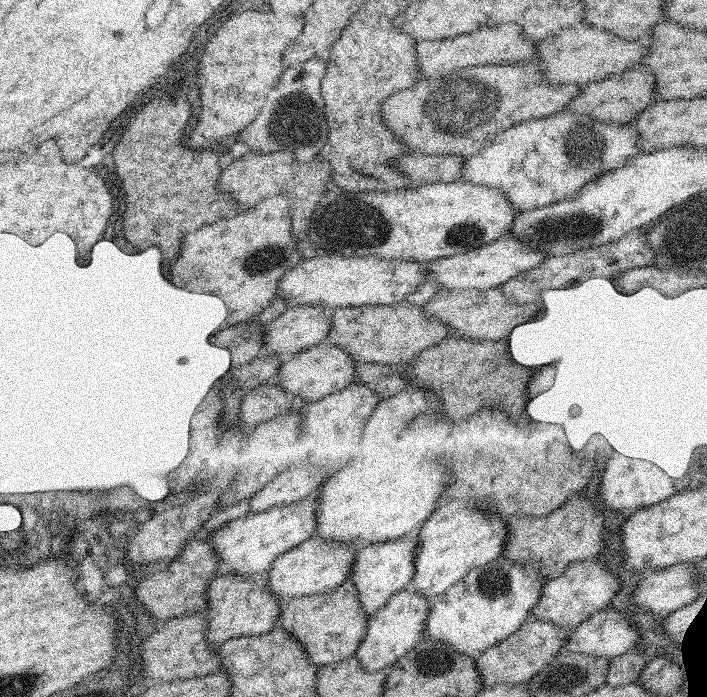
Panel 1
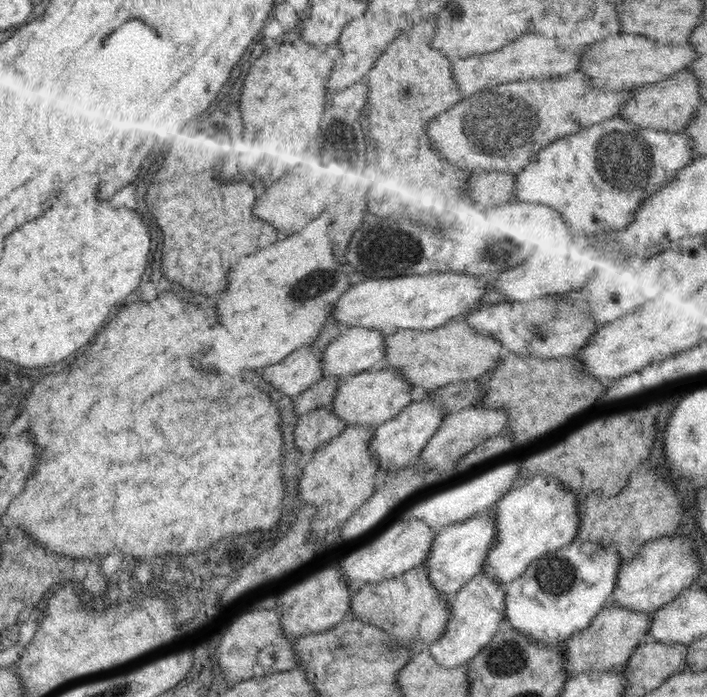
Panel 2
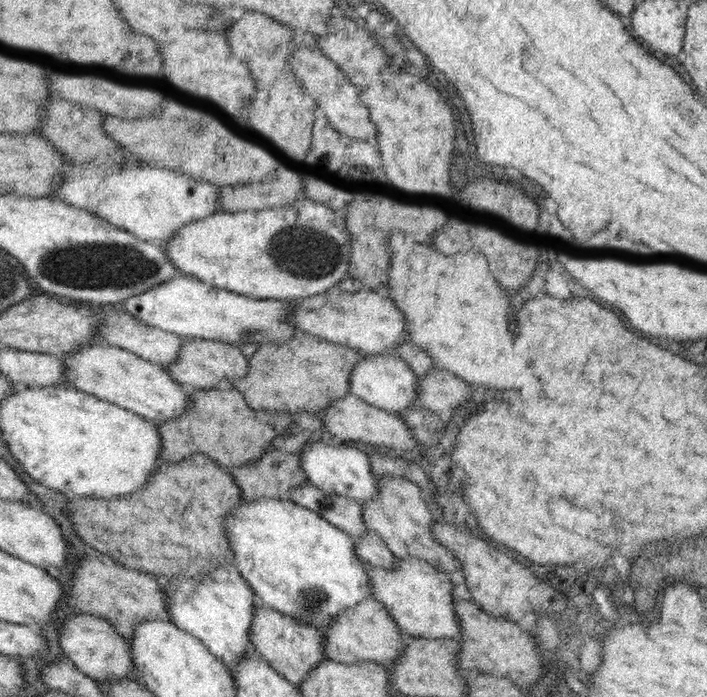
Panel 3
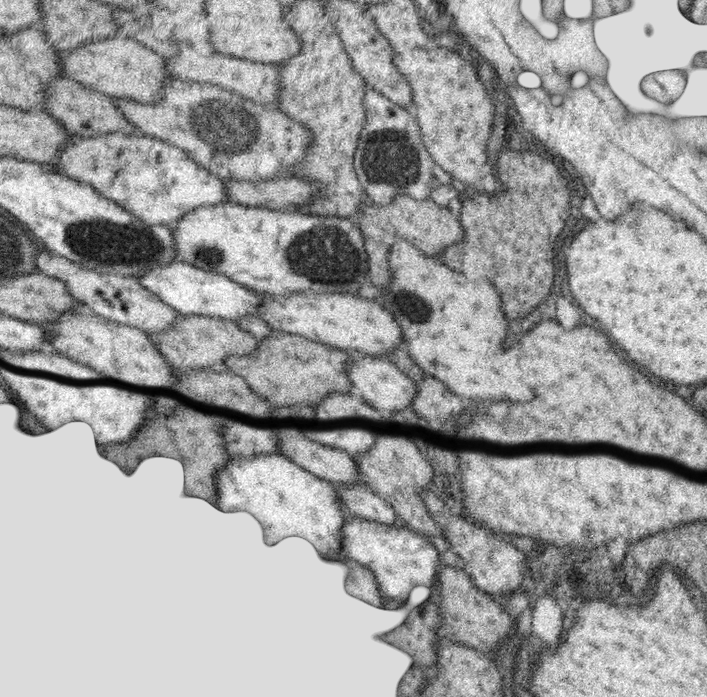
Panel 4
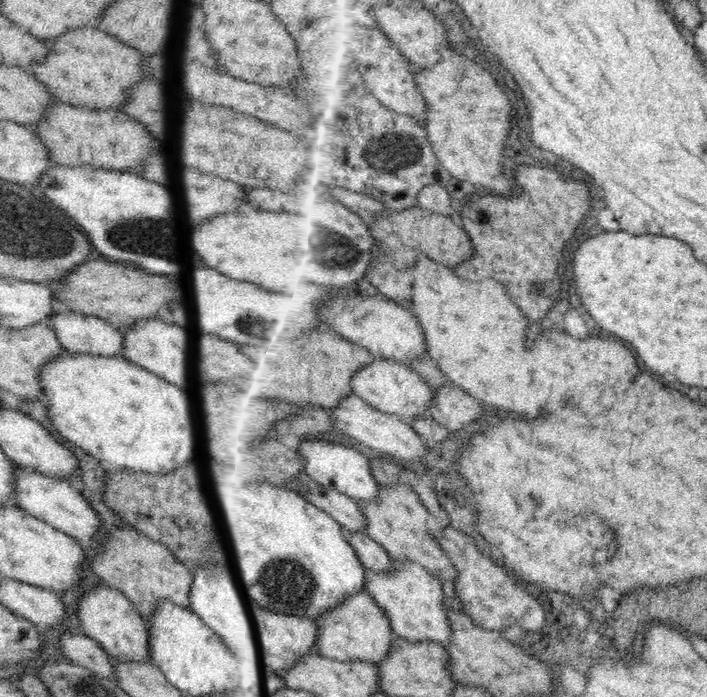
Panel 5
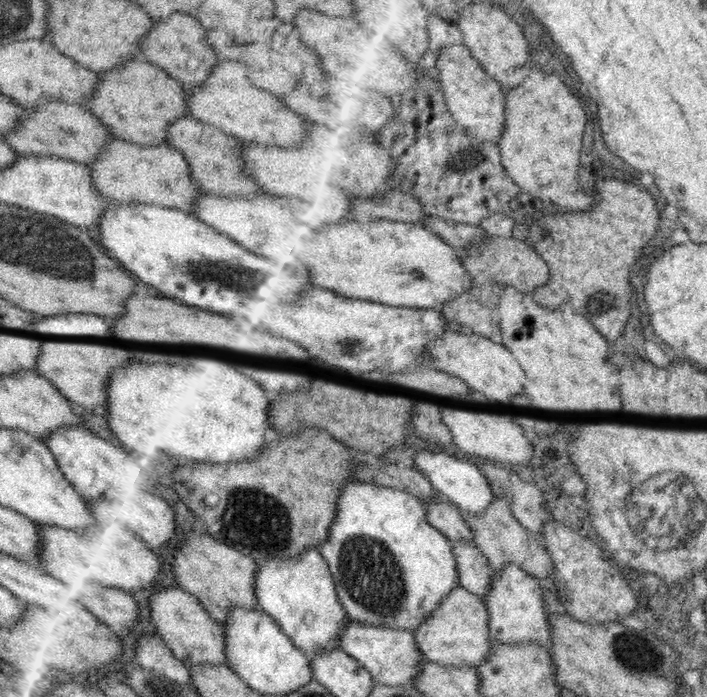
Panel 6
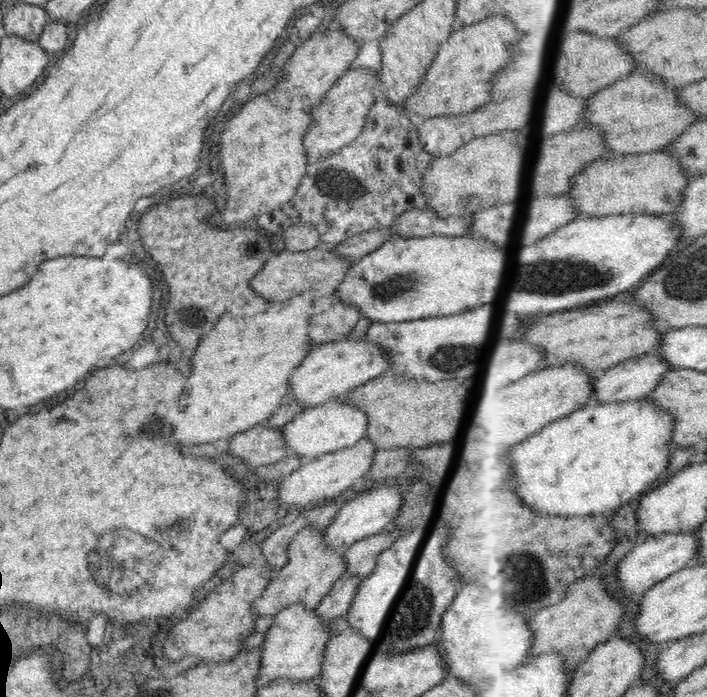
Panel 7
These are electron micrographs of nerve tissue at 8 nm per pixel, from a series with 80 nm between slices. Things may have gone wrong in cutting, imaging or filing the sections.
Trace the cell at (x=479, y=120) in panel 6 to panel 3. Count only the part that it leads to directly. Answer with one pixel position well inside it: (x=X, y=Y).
(x=338, y=102)

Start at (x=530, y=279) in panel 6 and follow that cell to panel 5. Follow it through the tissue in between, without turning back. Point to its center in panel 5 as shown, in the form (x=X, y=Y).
(x=401, y=235)

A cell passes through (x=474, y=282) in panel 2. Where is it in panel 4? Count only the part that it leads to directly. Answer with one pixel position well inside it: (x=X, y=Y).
(x=346, y=322)

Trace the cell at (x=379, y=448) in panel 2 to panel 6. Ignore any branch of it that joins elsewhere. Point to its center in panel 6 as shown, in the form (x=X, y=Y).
(x=459, y=483)

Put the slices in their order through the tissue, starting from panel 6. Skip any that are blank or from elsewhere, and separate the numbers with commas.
6, 7, 5, 3, 4, 1, 2

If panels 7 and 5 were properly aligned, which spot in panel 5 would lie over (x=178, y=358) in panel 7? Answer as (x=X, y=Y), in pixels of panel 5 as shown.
(x=552, y=334)

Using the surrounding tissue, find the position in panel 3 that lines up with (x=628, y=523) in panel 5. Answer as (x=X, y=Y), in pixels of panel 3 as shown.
(x=643, y=492)

